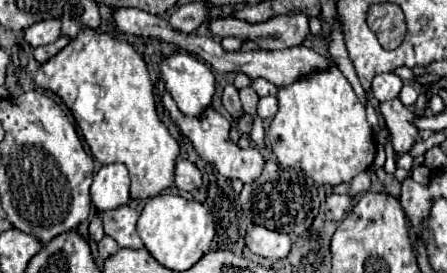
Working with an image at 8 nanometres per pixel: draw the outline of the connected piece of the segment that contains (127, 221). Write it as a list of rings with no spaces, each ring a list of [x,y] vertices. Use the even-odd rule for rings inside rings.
[[[127,205],[101,213],[105,235],[115,239],[119,247],[127,247],[127,249],[143,249],[145,247],[137,235],[137,227],[135,227],[137,219],[139,219],[139,211],[127,207]]]

